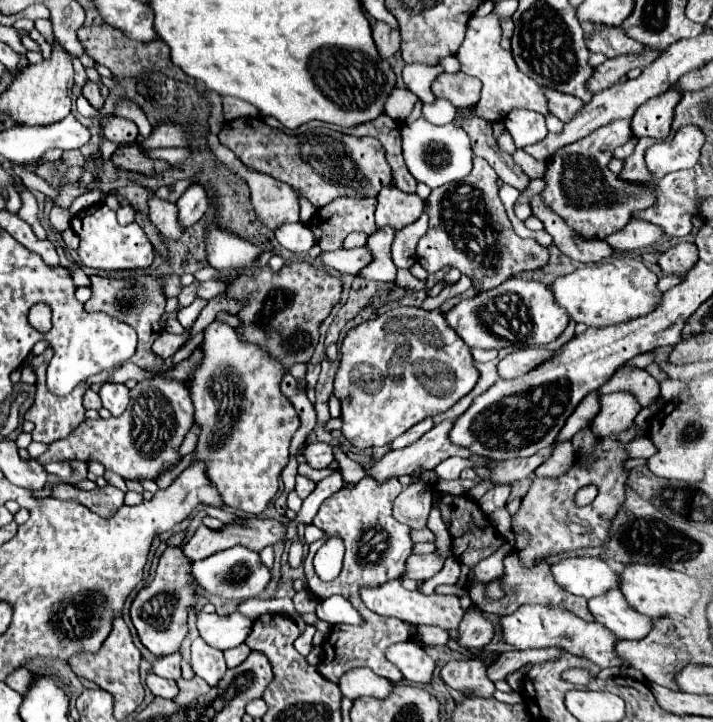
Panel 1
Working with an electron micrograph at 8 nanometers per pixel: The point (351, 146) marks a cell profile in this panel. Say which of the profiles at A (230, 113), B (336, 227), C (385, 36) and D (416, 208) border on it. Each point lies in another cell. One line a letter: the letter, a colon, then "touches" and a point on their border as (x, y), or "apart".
A: touches (242, 117)
B: touches (347, 197)
C: apart
D: touches (382, 189)

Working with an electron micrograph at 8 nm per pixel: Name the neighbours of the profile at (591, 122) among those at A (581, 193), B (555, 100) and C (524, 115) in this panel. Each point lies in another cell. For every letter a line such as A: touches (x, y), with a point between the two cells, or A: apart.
A: touches (587, 134)
B: touches (576, 115)
C: touches (538, 141)

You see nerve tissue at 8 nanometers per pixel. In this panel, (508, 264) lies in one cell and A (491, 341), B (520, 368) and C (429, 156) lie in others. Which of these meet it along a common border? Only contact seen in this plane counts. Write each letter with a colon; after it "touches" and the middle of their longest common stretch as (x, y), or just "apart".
A: touches (497, 286)
B: apart
C: touches (467, 174)

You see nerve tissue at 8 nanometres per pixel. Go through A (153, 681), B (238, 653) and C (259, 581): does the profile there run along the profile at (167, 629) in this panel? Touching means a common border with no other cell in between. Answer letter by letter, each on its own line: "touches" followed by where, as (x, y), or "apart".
A: apart
B: apart
C: touches (194, 577)

